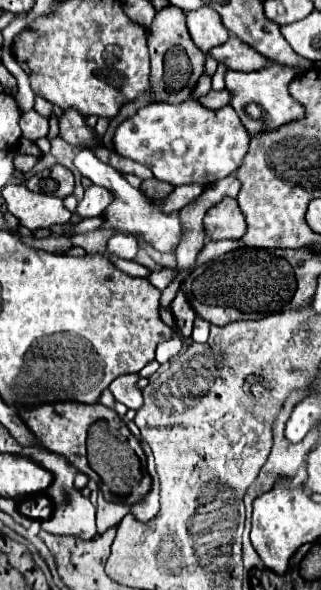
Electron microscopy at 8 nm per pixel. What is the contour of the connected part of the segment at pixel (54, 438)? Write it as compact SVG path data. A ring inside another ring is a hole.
M67 402L67 404L53 404L53 406L37 406L33 410L25 410L19 408L19 416L21 420L27 424L27 428L35 434L37 440L41 440L43 448L49 452L57 452L61 456L65 456L69 460L69 464L73 464L79 472L91 476L91 480L101 482L99 474L95 474L89 464L87 464L87 456L85 456L85 440L87 440L87 430L91 424L105 420L105 422L113 422L117 418L117 414L111 408L105 408L103 404L93 404L93 406L81 406L77 402Z

